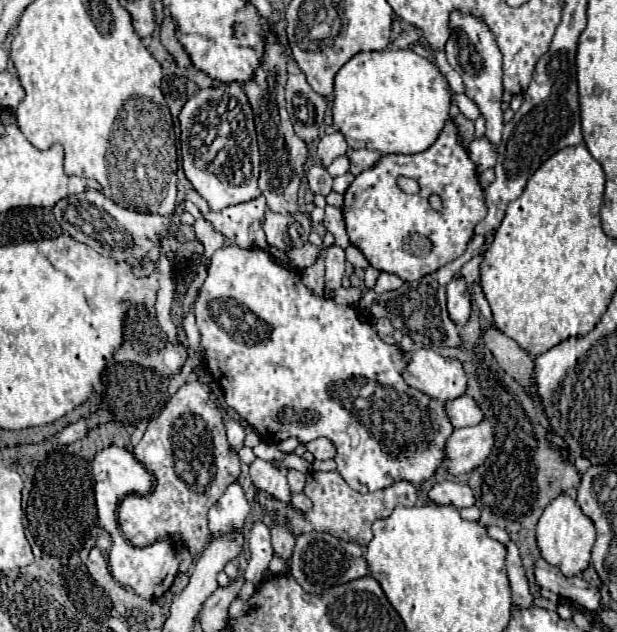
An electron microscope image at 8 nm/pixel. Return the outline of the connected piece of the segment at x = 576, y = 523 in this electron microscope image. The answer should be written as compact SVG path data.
M560 494L544 508L544 514L536 526L536 538L546 562L560 568L564 576L576 576L590 564L590 550L596 538L596 528L592 520L578 508L576 500L572 500L568 494Z

